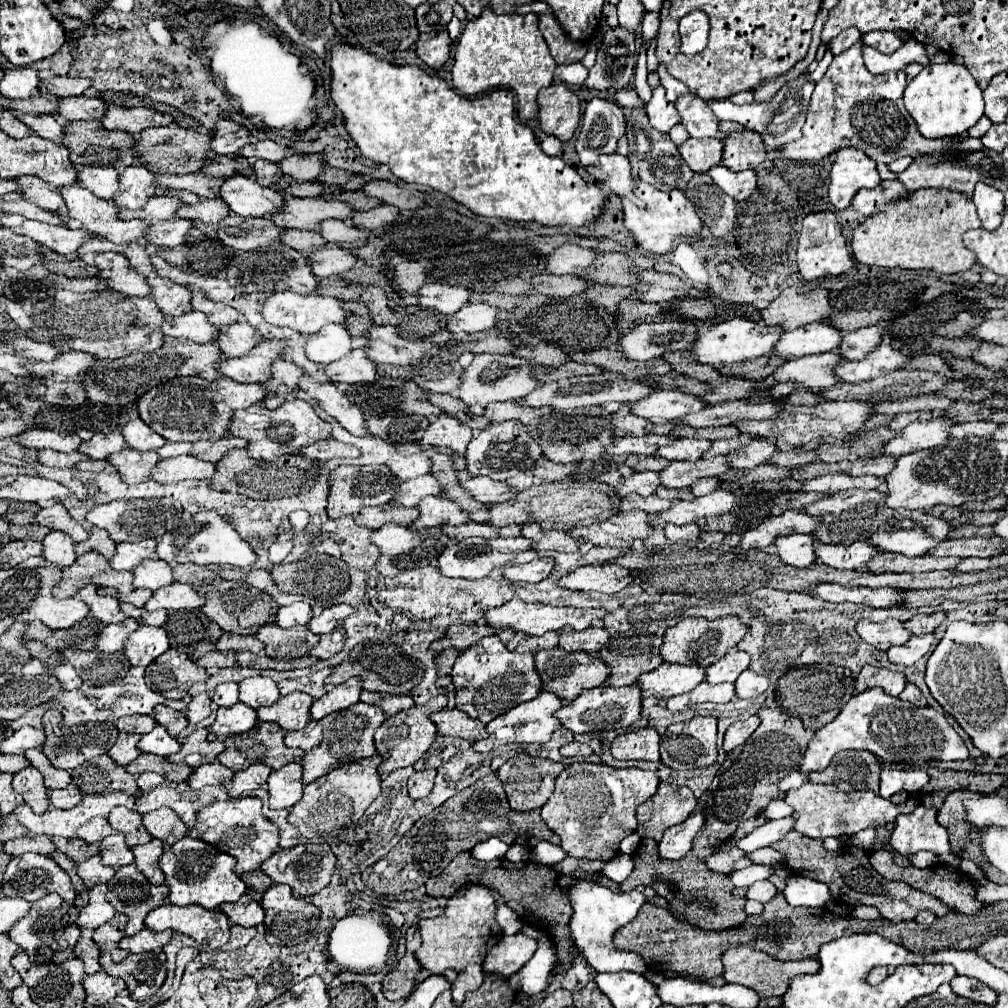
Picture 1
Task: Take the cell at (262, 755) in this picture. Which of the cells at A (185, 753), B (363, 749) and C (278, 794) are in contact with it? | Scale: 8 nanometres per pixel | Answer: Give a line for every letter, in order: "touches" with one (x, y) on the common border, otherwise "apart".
A: touches (222, 750)
B: touches (293, 747)
C: touches (285, 764)

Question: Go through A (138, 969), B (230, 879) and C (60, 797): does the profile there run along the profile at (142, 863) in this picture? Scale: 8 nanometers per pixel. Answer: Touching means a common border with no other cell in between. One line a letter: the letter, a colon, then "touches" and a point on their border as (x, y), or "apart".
A: apart
B: touches (160, 868)
C: apart

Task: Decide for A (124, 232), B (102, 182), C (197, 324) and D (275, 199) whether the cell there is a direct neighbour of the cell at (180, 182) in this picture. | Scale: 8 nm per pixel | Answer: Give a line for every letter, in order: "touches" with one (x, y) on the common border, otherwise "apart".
A: apart
B: apart
C: apart
D: touches (220, 186)

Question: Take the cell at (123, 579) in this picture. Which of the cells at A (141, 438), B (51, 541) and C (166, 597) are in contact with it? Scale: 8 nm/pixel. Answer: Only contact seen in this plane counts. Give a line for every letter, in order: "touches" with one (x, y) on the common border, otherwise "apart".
A: apart
B: touches (70, 564)
C: apart

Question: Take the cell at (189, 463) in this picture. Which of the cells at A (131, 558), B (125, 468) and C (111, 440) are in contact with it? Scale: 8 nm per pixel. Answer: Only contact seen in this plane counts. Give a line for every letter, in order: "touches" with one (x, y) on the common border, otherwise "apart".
A: apart
B: touches (153, 468)
C: apart

